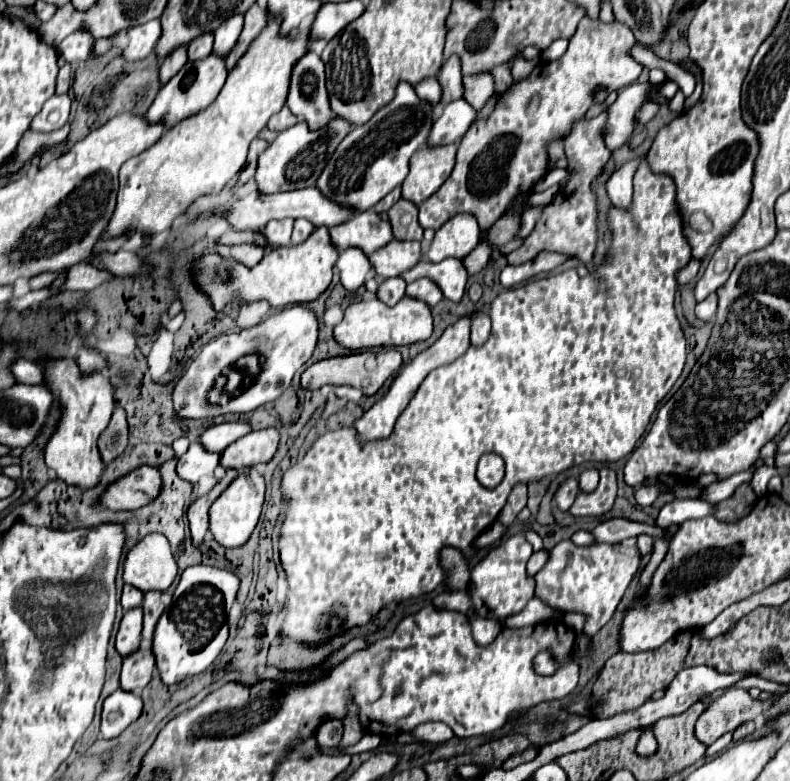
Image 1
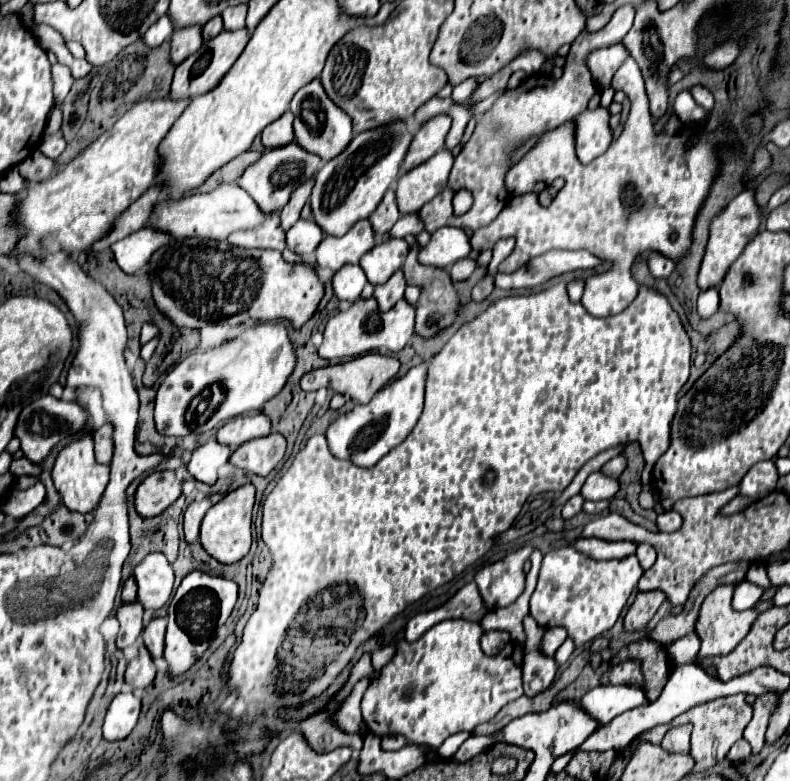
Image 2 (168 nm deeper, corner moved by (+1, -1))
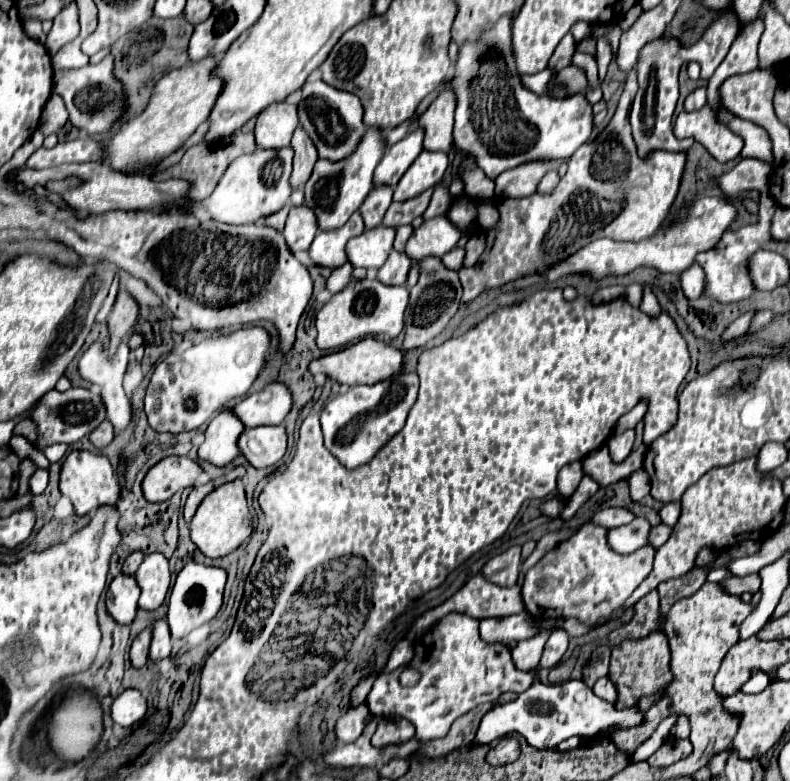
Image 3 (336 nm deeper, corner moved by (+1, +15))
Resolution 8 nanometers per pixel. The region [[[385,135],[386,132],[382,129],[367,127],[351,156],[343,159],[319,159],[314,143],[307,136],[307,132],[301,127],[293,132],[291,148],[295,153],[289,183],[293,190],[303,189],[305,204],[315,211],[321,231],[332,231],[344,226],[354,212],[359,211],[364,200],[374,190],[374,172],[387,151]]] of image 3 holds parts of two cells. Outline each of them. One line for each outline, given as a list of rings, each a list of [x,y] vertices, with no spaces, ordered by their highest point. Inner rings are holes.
[[[298,127],[297,130],[293,132],[291,148],[295,153],[289,183],[291,189],[296,190],[306,185],[319,156],[314,143],[312,143],[310,137],[307,136],[307,132],[301,127]]]
[[[367,127],[351,156],[343,159],[321,158],[316,161],[312,175],[303,186],[305,204],[313,208],[321,231],[332,231],[344,226],[359,211],[360,206],[375,188],[374,172],[387,151],[386,132]]]

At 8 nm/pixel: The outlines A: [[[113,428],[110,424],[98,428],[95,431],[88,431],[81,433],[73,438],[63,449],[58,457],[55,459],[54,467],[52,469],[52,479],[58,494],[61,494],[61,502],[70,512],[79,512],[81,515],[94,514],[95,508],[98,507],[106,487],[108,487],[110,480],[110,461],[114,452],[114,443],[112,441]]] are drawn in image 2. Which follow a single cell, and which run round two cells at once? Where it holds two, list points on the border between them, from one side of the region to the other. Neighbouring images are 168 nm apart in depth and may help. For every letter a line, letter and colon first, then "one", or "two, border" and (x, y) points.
A: two, border (92, 432), (94, 457), (100, 463), (108, 465)

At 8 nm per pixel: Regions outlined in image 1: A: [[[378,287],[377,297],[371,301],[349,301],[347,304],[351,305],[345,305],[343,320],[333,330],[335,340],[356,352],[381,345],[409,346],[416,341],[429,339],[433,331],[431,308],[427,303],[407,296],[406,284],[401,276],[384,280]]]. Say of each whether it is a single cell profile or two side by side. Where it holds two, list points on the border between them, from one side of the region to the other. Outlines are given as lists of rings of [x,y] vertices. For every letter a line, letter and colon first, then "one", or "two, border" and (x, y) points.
A: two, border (405, 293), (393, 305), (388, 305), (378, 297), (376, 298)

